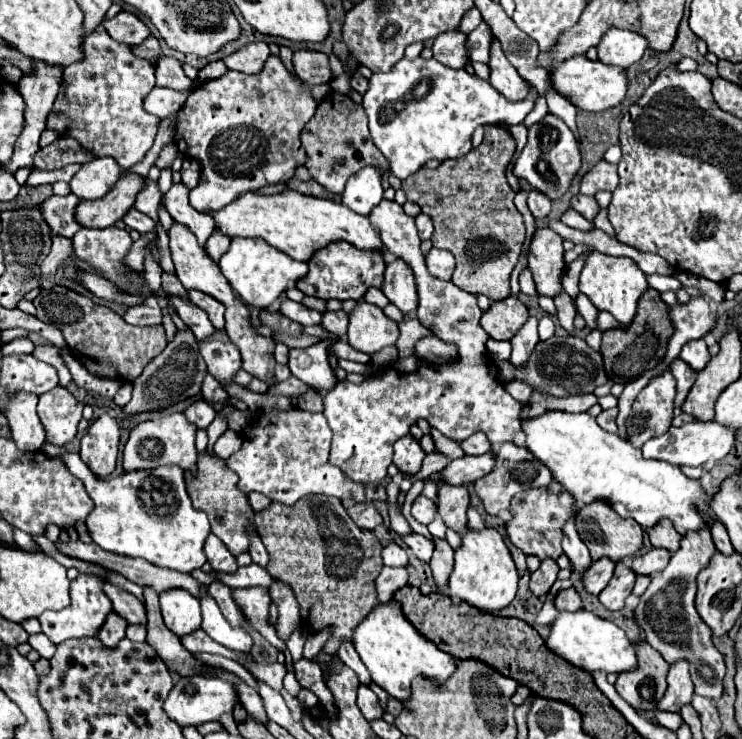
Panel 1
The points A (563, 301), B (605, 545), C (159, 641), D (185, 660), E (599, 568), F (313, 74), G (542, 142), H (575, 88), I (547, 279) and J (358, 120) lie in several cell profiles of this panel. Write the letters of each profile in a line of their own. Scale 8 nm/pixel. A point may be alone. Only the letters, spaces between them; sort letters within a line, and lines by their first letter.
A
B
C D
E
F
G
H
I
J

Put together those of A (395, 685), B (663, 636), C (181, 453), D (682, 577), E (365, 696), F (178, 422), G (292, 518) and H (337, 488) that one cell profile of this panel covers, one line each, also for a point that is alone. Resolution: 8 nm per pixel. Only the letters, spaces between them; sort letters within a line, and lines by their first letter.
A
B D
C F
E
G
H

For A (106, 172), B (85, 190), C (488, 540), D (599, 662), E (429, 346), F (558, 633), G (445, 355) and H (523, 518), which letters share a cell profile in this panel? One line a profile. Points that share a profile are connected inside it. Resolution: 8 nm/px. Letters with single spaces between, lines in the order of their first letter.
A B
C
D F
E G
H

